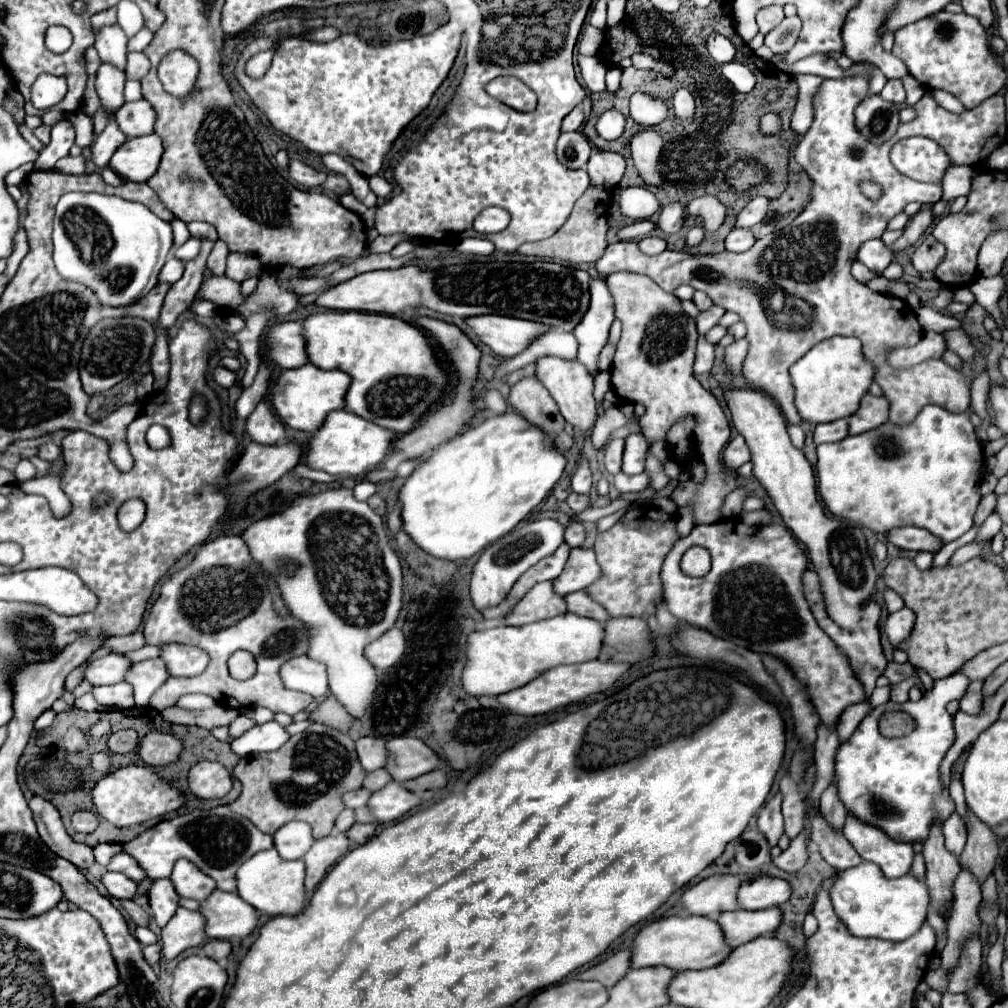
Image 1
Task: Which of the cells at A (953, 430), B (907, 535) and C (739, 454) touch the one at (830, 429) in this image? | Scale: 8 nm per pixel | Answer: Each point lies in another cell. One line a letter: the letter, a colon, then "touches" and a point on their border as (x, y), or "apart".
A: touches (833, 441)
B: apart
C: apart

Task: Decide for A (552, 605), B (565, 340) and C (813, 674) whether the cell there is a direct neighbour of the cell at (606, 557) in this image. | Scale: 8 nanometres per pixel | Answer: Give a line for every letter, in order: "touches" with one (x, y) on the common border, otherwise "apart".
A: apart
B: apart
C: touches (661, 568)

